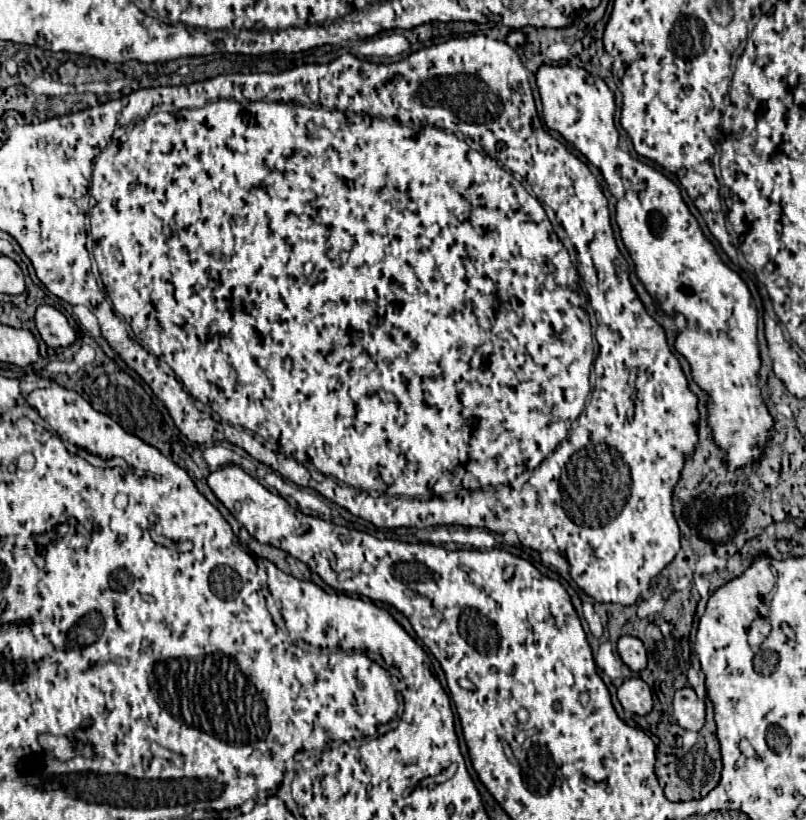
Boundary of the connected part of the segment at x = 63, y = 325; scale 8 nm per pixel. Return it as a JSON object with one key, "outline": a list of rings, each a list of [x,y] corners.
{"outline":[[[49,305],[37,307],[35,325],[39,329],[41,339],[53,349],[69,347],[75,343],[75,331],[69,325],[67,317]]]}

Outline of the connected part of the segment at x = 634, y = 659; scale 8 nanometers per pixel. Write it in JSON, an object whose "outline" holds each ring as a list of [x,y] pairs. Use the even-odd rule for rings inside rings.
{"outline":[[[629,635],[621,637],[619,643],[617,643],[617,651],[619,651],[623,663],[631,671],[639,673],[639,671],[643,671],[647,667],[647,653],[645,653],[643,643],[637,637],[629,637]]]}

